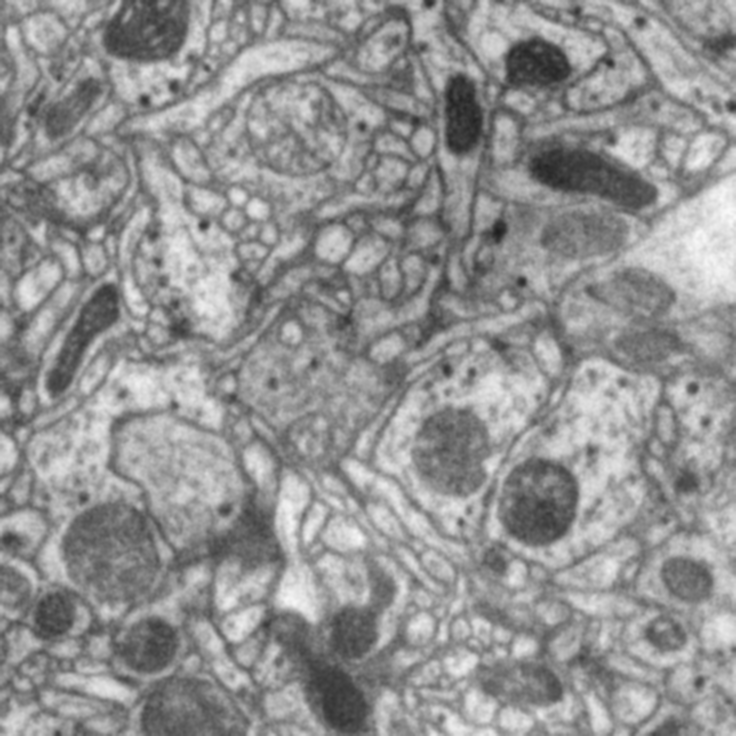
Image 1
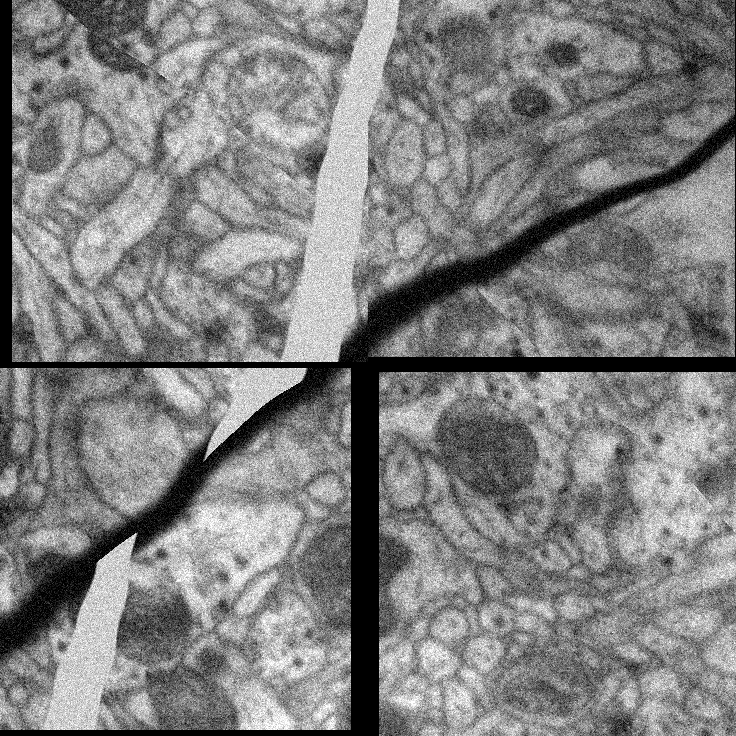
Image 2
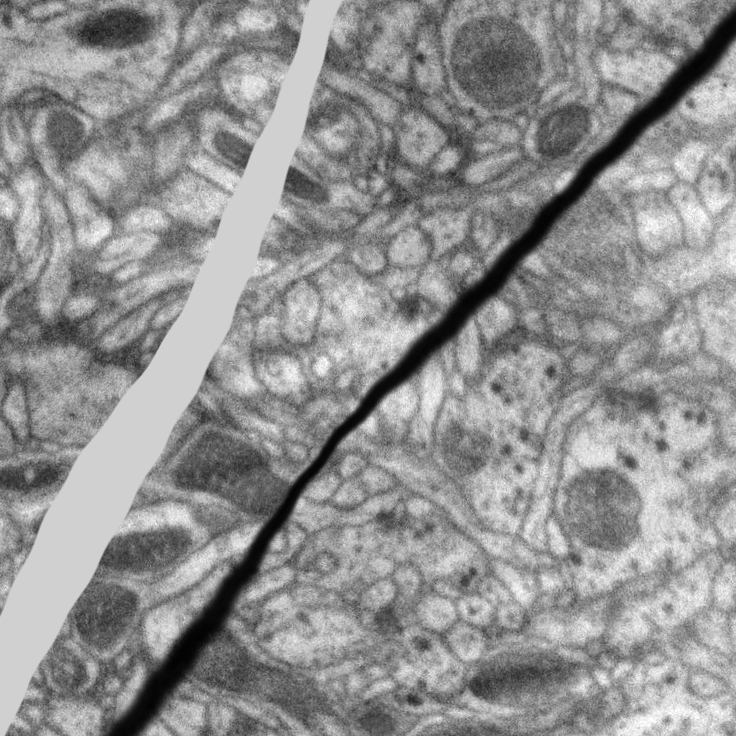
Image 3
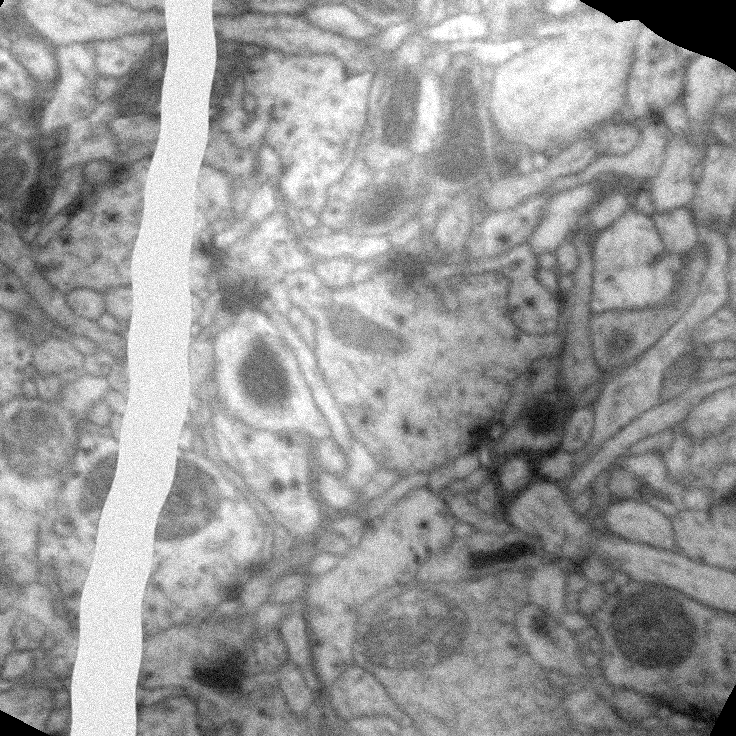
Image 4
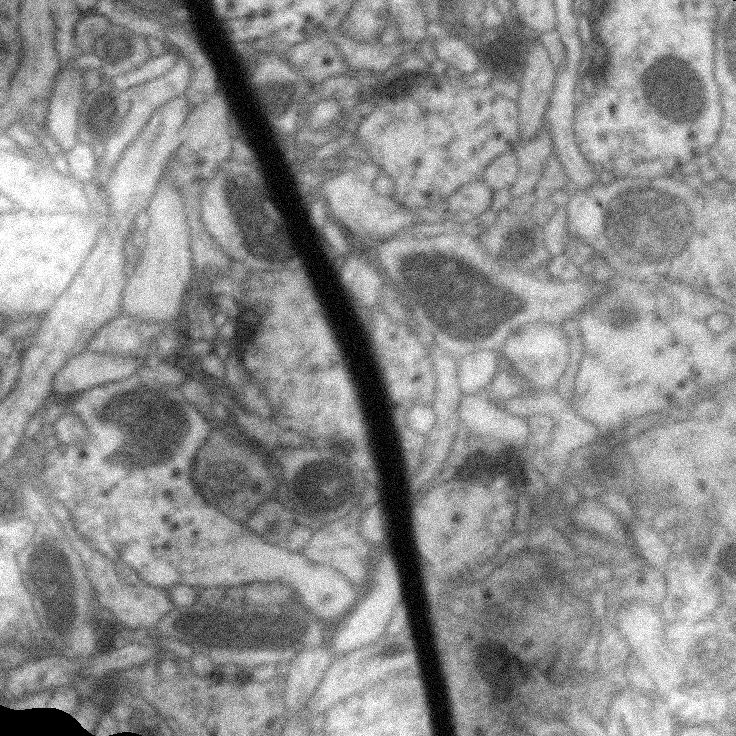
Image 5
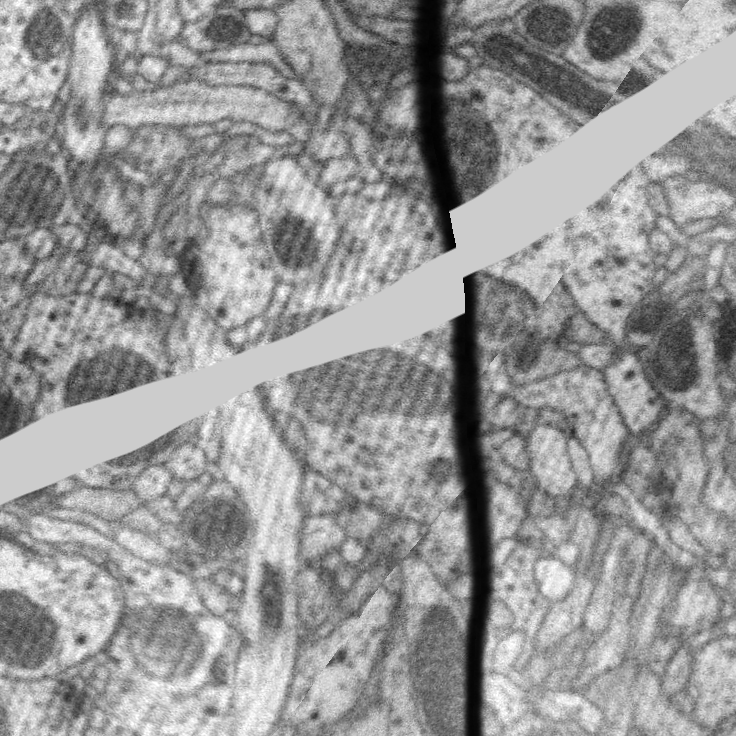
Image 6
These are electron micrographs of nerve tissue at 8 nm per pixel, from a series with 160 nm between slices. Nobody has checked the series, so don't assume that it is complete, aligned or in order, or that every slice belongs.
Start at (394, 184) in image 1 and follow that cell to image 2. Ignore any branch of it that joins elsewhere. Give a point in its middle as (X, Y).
(404, 158)

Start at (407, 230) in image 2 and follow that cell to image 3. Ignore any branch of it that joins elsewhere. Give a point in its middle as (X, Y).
(446, 228)

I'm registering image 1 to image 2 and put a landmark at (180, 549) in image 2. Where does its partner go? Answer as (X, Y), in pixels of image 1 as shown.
(191, 567)

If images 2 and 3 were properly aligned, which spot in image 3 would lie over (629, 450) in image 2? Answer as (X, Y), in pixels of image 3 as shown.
(590, 434)

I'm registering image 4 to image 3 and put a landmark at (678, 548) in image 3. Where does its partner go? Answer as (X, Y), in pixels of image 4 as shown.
(55, 529)

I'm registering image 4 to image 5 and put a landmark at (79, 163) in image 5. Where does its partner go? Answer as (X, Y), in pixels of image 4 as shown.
(456, 33)

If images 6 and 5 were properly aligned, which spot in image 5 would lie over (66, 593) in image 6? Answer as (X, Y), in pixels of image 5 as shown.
(628, 136)

